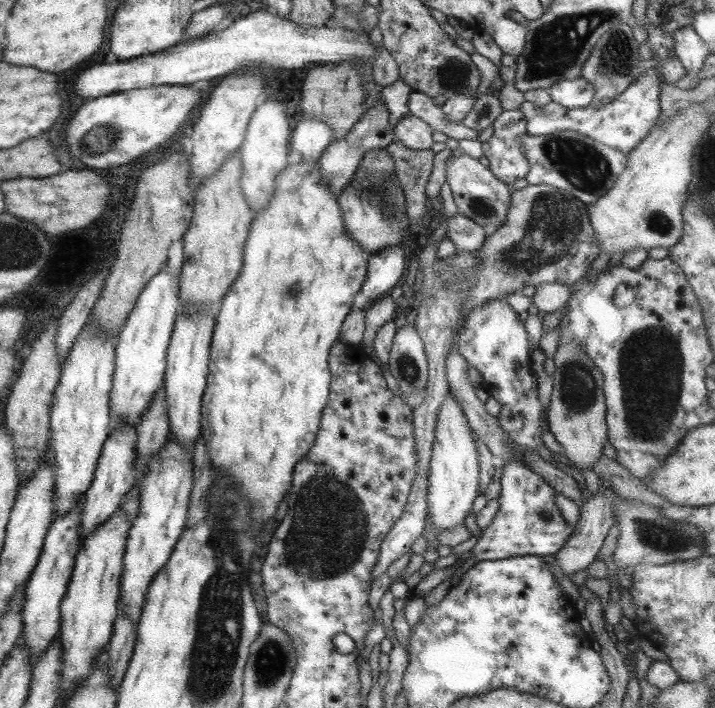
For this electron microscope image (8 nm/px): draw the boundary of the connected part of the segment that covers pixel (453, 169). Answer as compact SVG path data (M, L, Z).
M453 153L455 158L449 156L445 160L445 182L449 185L453 202L457 210L477 226L483 228L485 236L493 234L500 227L509 208L509 194L511 187L493 176L488 167L481 165L476 158L461 156Z

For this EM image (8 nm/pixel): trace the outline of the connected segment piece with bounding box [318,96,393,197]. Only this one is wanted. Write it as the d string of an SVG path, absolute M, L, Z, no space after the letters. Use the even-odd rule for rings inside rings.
M379 96L379 100L375 102L375 106L369 108L369 110L365 110L357 118L357 122L349 128L349 132L346 132L346 136L342 137L342 140L330 143L321 152L321 156L318 158L319 172L321 172L321 180L325 180L325 184L329 184L329 192L333 192L333 196L335 197L341 194L342 188L345 188L345 184L349 182L349 178L353 176L353 172L358 167L361 156L367 150L384 148L384 146L392 142L392 138L392 128L389 125L389 110L385 108L383 98Z

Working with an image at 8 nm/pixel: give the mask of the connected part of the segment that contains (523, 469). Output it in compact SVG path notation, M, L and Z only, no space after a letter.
M522 460L501 462L503 470L500 476L498 509L491 523L478 532L477 540L471 548L471 557L478 561L503 560L509 556L555 555L573 529L561 518L553 501L554 488L535 472L532 472Z

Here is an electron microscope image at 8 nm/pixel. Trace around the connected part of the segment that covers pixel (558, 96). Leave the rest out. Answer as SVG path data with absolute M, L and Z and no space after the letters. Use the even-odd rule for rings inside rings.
M581 77L573 80L557 80L547 88L549 97L553 102L560 104L563 108L583 108L593 100L593 85L587 83Z

